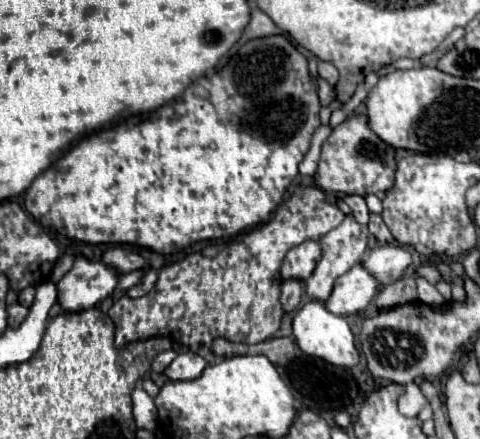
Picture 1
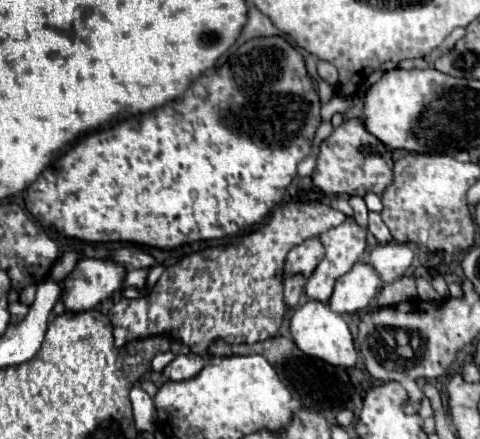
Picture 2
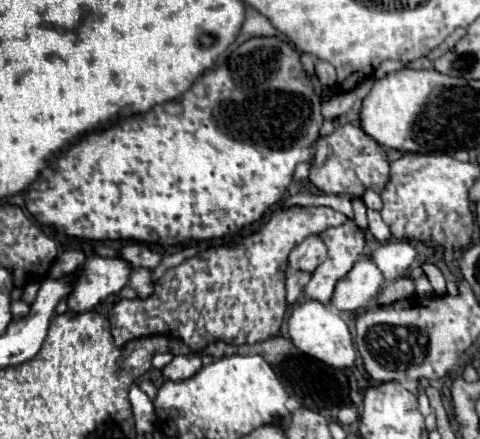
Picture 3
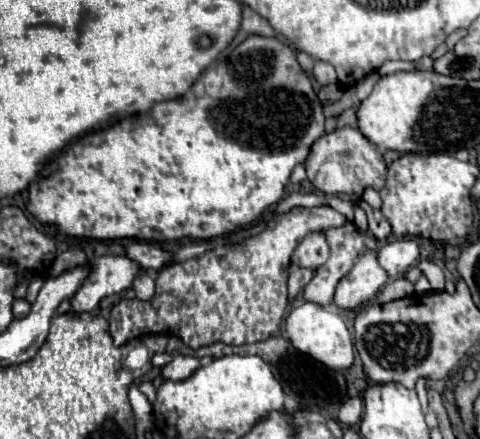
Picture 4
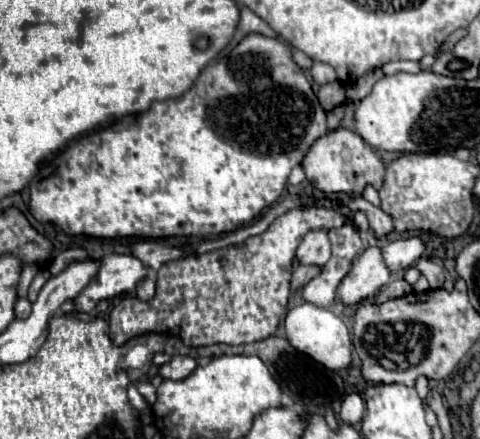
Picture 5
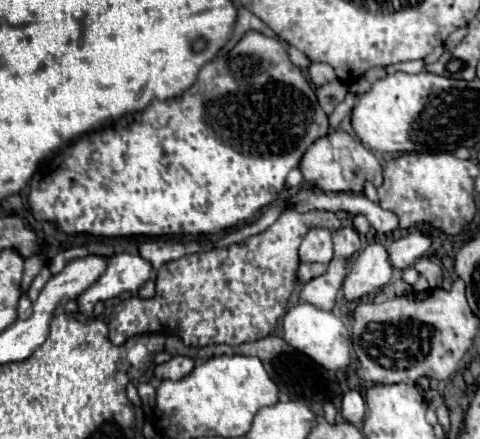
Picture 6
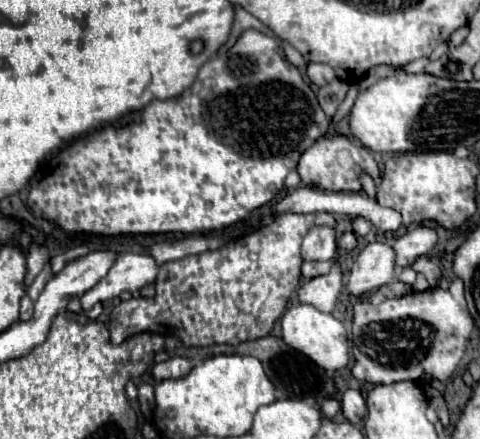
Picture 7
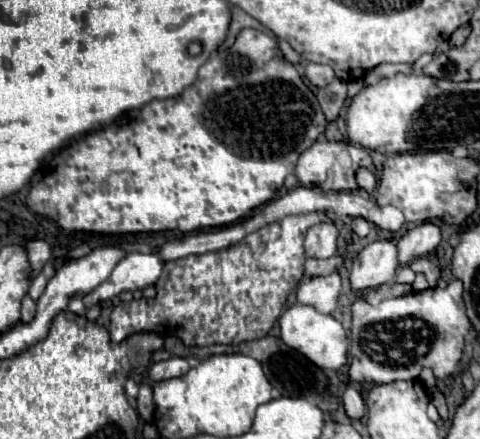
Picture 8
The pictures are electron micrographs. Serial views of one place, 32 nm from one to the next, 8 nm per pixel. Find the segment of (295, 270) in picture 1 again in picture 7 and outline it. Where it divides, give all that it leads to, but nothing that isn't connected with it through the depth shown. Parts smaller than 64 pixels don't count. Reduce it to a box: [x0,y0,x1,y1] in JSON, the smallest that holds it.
[302,226,336,260]

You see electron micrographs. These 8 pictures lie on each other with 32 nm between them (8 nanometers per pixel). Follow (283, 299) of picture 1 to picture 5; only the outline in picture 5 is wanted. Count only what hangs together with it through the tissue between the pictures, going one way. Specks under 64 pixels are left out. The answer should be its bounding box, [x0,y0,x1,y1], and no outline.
[290,264,320,292]

